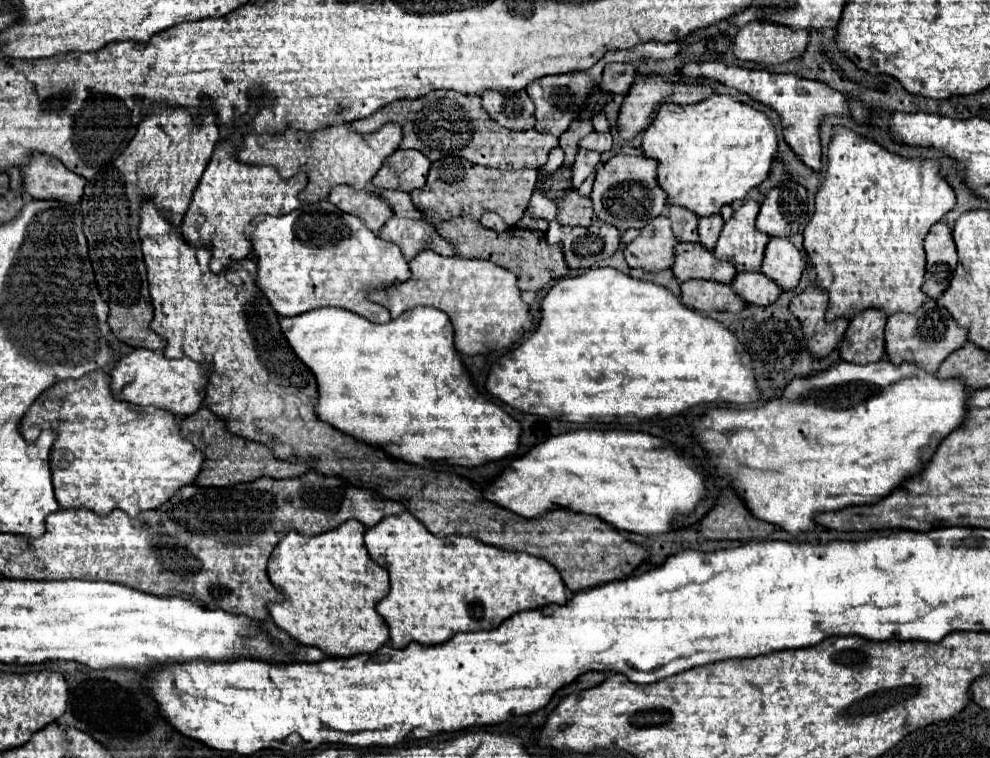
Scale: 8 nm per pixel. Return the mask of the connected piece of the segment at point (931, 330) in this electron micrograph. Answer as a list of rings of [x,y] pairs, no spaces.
[[[926,301],[916,313],[894,313],[886,323],[886,355],[894,365],[914,363],[926,369],[928,373],[936,373],[940,363],[956,349],[960,349],[968,341],[966,329],[958,327],[946,309],[942,309],[936,301]]]

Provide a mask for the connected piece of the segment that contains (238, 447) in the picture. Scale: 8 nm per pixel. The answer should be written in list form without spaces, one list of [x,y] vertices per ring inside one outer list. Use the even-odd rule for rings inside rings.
[[[200,407],[196,413],[184,417],[180,427],[182,427],[180,429],[182,437],[192,441],[194,447],[204,453],[204,465],[202,465],[202,471],[198,473],[198,477],[194,479],[194,485],[226,487],[226,485],[236,485],[236,483],[244,483],[244,481],[254,481],[264,475],[274,477],[274,479],[286,479],[286,477],[298,477],[308,471],[308,467],[302,463],[288,463],[288,461],[276,459],[272,455],[272,451],[266,449],[266,445],[262,445],[262,443],[248,441],[248,439],[228,433],[224,427],[224,421],[218,419],[214,413],[210,413],[210,409],[206,409],[206,407]]]

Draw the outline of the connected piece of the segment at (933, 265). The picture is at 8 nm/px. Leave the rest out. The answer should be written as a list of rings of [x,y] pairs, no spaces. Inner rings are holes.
[[[938,221],[926,235],[924,247],[926,247],[926,257],[928,257],[924,293],[932,299],[938,299],[948,289],[958,265],[956,245],[952,241],[950,227]]]

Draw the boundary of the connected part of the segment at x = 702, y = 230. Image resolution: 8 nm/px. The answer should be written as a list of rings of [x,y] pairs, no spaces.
[[[702,217],[700,219],[700,225],[698,225],[698,233],[700,233],[700,243],[712,251],[718,237],[720,237],[720,231],[722,231],[722,217]]]

